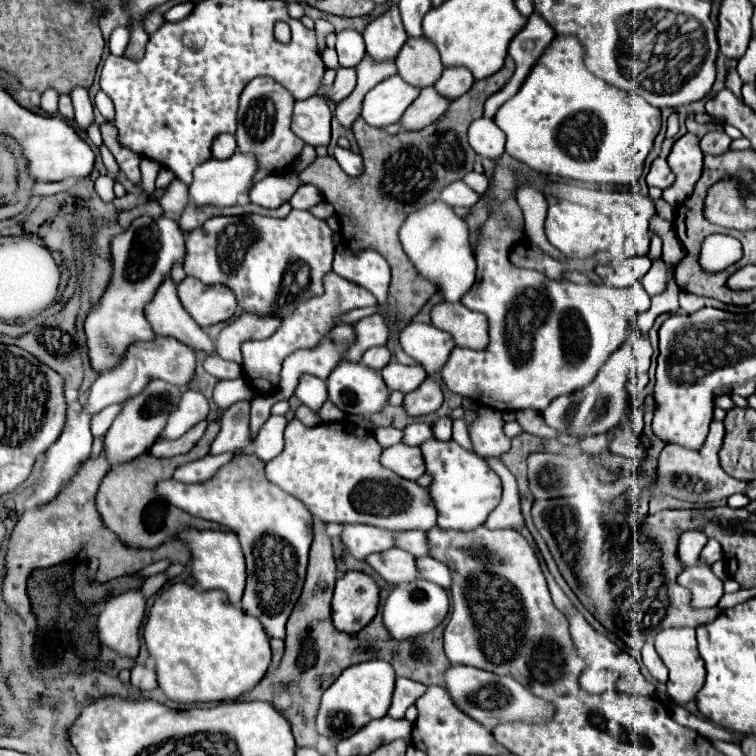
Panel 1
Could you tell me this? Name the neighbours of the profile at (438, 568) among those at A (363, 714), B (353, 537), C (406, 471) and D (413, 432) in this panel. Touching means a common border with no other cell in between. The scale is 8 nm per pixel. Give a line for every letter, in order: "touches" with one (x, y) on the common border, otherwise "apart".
A: apart
B: apart
C: apart
D: apart

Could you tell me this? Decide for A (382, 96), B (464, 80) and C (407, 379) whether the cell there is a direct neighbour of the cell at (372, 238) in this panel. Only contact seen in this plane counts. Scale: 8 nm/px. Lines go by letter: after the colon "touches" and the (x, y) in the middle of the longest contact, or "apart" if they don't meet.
A: touches (368, 123)
B: touches (464, 93)
C: apart

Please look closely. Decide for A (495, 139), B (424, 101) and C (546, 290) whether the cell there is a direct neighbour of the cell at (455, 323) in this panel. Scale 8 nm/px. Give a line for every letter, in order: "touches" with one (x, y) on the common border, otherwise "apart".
A: apart
B: apart
C: touches (487, 328)

